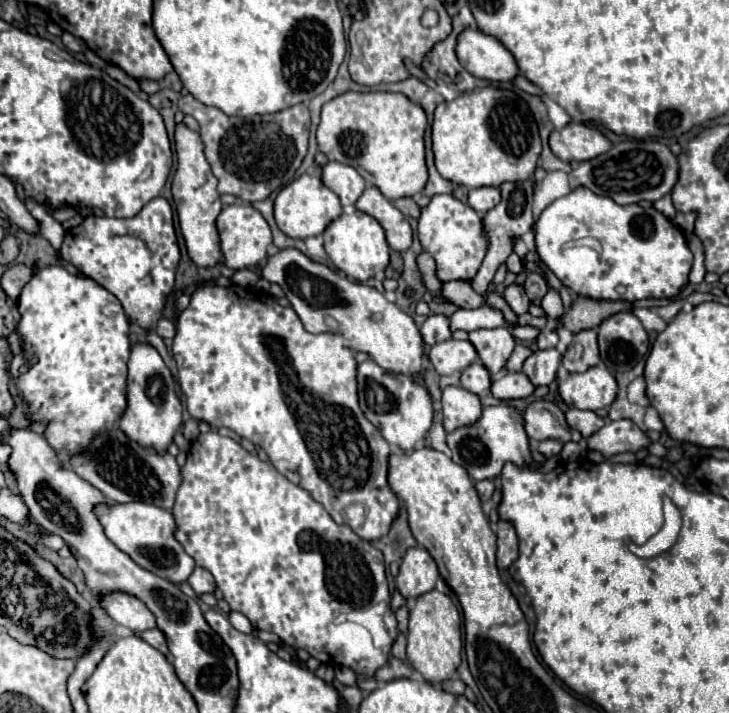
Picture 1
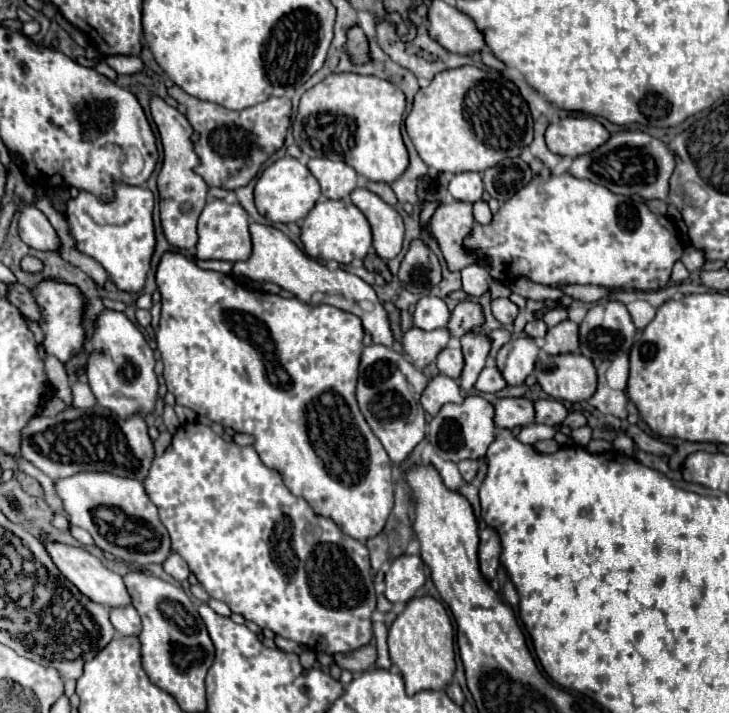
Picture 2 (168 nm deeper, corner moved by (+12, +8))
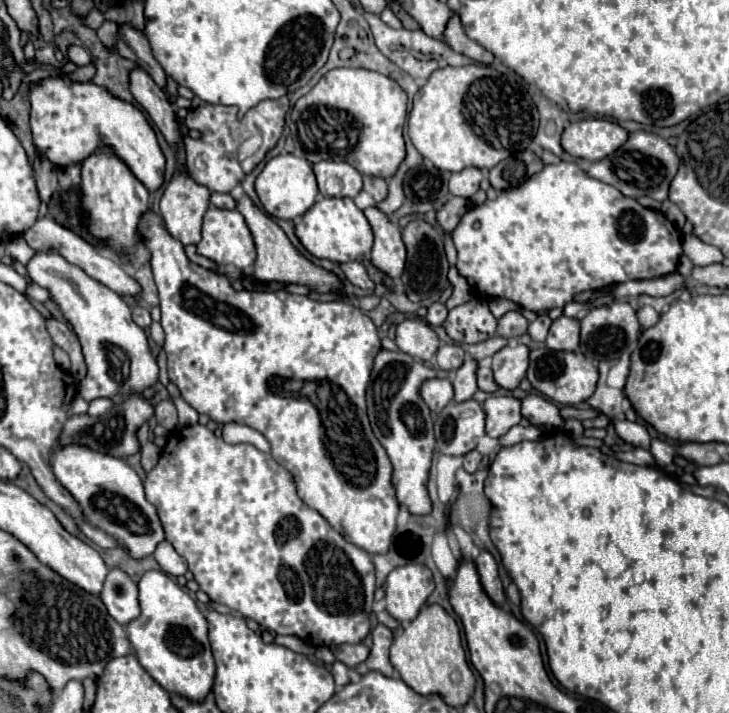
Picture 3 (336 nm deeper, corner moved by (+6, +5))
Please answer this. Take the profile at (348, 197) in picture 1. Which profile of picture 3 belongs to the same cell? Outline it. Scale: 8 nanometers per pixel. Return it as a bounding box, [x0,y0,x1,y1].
[314,162,362,198]

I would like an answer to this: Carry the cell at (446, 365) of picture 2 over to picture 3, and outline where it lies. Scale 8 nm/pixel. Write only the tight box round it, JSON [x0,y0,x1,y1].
[436,344,464,370]

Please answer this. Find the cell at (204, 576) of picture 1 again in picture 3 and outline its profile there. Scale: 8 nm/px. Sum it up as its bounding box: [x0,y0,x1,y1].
[154,542,188,576]

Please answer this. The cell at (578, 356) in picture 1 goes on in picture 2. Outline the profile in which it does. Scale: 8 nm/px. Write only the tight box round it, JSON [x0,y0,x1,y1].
[542,321,580,355]

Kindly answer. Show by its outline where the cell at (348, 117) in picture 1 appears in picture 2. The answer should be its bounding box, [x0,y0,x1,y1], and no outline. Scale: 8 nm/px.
[292,73,408,183]

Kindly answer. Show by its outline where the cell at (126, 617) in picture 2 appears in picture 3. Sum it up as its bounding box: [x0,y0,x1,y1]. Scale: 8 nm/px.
[100,568,138,626]

